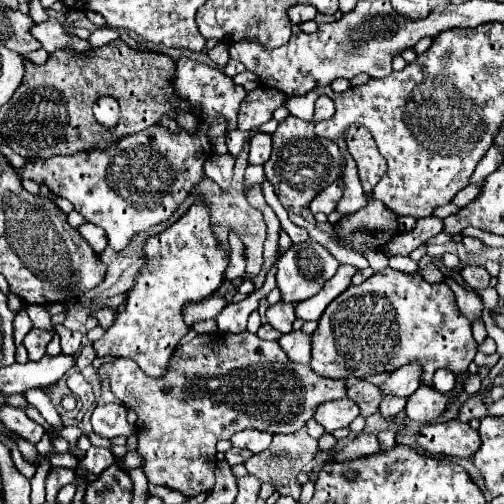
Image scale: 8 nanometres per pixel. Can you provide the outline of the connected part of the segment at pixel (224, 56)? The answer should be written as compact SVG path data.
M219 42L214 48L208 50L210 59L220 68L224 68L230 59L228 44Z

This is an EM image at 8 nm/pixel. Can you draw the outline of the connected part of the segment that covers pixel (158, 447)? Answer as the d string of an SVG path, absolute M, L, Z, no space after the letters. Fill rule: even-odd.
M206 333L196 335L186 345L180 345L172 355L164 377L148 377L132 359L120 357L114 363L100 367L100 379L110 383L112 393L130 409L136 411L138 423L138 453L144 457L144 473L150 483L180 491L184 497L196 497L214 487L216 443L230 439L244 429L278 433L294 433L312 419L316 407L330 399L346 397L346 381L320 377L308 365L298 365L286 357L278 341L264 341L254 333Z

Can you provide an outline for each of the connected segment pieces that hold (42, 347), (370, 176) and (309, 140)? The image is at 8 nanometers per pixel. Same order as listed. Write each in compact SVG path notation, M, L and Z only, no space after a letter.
M32 329L28 335L26 335L26 351L28 351L28 357L32 361L40 361L46 353L46 345L54 339L56 331L50 329Z
M350 125L348 133L344 135L346 135L348 151L358 165L362 187L370 195L370 187L374 187L386 173L386 161L376 149L372 133L368 133L368 129L364 129L362 125Z
M288 115L284 121L280 121L278 129L272 135L272 157L264 163L264 173L266 179L274 185L274 191L282 203L282 207L288 211L290 221L296 223L298 227L304 227L310 237L324 245L328 251L332 251L332 255L340 261L340 263L350 263L356 265L358 269L366 269L368 261L362 255L356 255L352 249L340 245L340 237L338 231L334 229L334 225L330 223L316 223L312 211L308 209L310 201L320 193L320 189L328 187L330 183L334 183L344 171L344 157L338 149L338 145L334 141L328 139L320 139L314 133L314 123L302 121L294 115Z

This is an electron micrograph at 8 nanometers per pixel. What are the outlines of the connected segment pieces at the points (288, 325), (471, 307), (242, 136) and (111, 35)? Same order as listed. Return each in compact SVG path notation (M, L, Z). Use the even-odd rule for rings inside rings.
M278 301L276 305L270 305L266 311L268 323L278 329L280 333L290 333L292 331L292 323L296 319L294 315L294 305L288 305L284 301Z
M446 277L446 279L444 279L444 283L454 291L460 311L462 311L470 321L474 321L474 319L482 317L482 299L480 299L474 291L468 291L468 289L460 287L452 277Z
M252 129L248 131L234 130L227 134L226 145L228 152L234 156L237 156L245 142L247 142L254 134L258 132L258 129Z
M105 26L95 30L90 35L88 42L92 47L98 48L118 38L119 34L115 30Z

